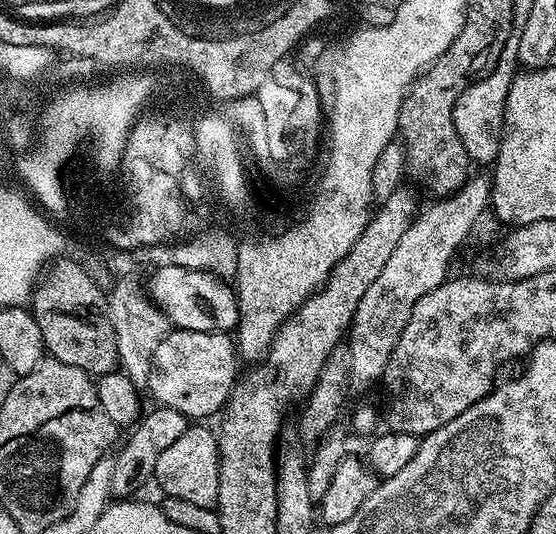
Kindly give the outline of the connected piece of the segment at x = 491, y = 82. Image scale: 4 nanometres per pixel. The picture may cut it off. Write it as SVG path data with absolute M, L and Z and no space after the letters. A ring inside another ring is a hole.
M514 46L500 50L500 62L496 62L496 66L488 75L468 85L456 102L454 107L457 126L455 134L464 142L464 150L470 155L475 165L490 166L498 159L498 144L502 141L502 123L504 122L502 97L508 98L510 83L514 81L518 67L517 50ZM490 118L492 118L492 132L490 132Z

